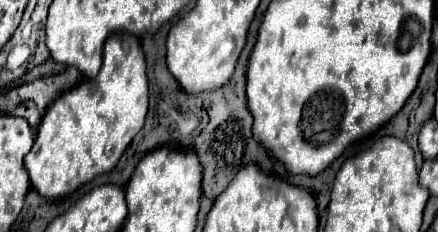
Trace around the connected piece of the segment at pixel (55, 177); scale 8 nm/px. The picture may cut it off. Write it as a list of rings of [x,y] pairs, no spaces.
[[[117,31],[105,43],[103,65],[97,77],[63,93],[43,117],[35,143],[25,157],[25,171],[33,189],[45,199],[59,199],[77,191],[93,177],[111,171],[143,127],[147,99],[145,55],[139,39],[127,31]]]

